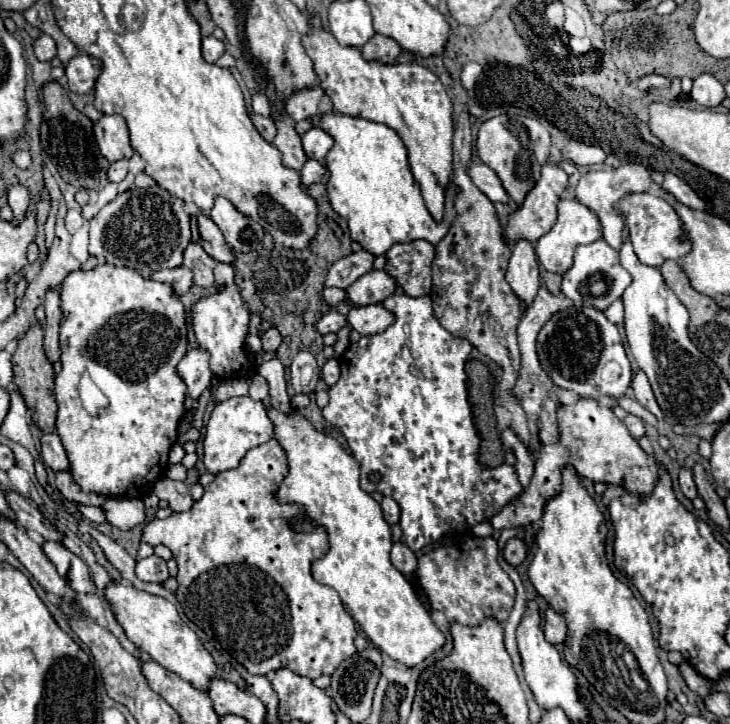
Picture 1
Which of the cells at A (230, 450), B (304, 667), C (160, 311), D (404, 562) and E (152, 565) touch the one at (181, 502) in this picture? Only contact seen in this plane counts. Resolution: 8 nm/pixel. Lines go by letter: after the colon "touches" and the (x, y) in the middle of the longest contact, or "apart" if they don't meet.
A: apart
B: touches (187, 510)
C: touches (157, 482)
D: apart
E: apart

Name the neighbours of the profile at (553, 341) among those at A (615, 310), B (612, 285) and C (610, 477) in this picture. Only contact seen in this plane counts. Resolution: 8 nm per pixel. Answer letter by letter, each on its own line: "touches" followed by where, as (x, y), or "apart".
A: touches (609, 320)
B: touches (591, 305)
C: touches (589, 397)

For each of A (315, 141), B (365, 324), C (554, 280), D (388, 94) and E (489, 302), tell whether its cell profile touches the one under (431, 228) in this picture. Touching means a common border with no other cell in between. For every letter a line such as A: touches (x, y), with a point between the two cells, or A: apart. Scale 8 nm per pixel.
A: touches (331, 137)
B: apart
C: apart
D: touches (407, 160)
E: touches (451, 222)

